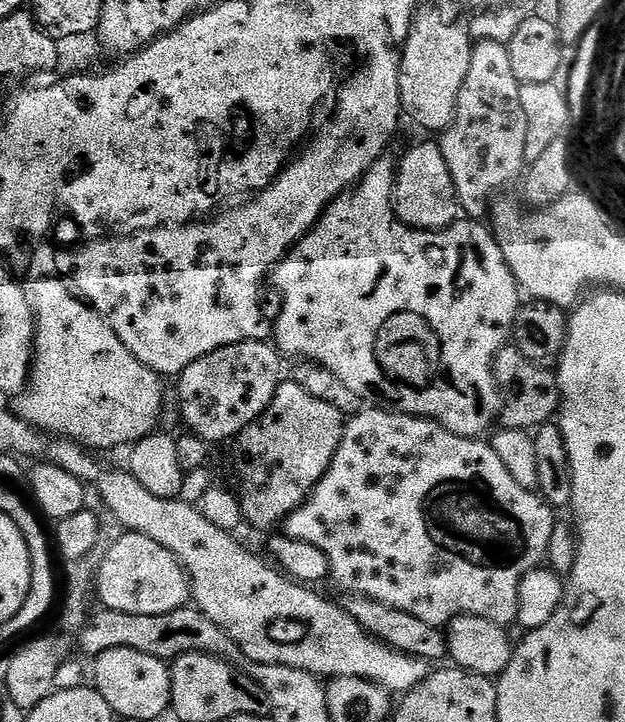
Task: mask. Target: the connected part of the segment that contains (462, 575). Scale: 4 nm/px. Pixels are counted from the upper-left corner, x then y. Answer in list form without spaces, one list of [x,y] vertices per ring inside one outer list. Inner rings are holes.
[[[364,406],[355,416],[347,417],[334,462],[330,462],[328,472],[314,486],[308,499],[285,518],[282,532],[290,538],[310,542],[310,546],[318,546],[318,550],[326,554],[331,583],[336,583],[341,593],[366,594],[394,610],[414,614],[414,618],[422,618],[422,622],[430,622],[435,628],[444,628],[459,616],[477,616],[495,624],[512,626],[518,614],[518,588],[522,586],[522,578],[526,578],[530,570],[541,567],[547,557],[551,532],[558,523],[555,515],[552,505],[547,504],[543,496],[514,482],[510,470],[506,470],[502,458],[498,458],[487,439],[459,436],[421,416],[404,416],[380,406]]]

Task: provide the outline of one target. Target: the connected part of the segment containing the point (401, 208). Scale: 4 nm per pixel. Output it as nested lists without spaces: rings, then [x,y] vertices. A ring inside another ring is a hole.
[[[439,143],[416,144],[398,160],[394,203],[396,217],[411,228],[448,230],[457,223],[461,215],[460,204],[450,178],[450,166],[446,166],[446,158],[442,158]]]

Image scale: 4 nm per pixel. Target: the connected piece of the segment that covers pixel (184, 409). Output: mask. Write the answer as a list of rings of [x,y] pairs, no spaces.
[[[259,340],[222,347],[213,354],[204,355],[197,362],[192,362],[180,373],[176,382],[182,398],[180,410],[185,424],[189,427],[187,429],[209,444],[235,439],[250,422],[257,420],[269,408],[282,378],[281,363],[283,361],[279,351],[271,343]]]

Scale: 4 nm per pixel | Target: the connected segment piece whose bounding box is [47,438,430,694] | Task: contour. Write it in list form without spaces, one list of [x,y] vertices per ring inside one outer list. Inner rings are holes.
[[[56,438],[51,443],[52,449],[49,450],[47,459],[66,470],[66,474],[74,474],[74,478],[83,480],[85,485],[96,484],[109,514],[121,524],[121,529],[137,532],[146,538],[154,538],[158,546],[174,554],[174,558],[188,574],[190,596],[195,607],[204,612],[210,622],[222,626],[222,630],[226,630],[229,638],[251,663],[290,666],[306,670],[317,678],[362,678],[382,685],[392,694],[406,694],[411,688],[418,687],[428,676],[429,661],[419,660],[418,657],[408,656],[404,652],[395,652],[389,644],[375,640],[362,626],[358,626],[356,619],[346,614],[346,610],[340,607],[335,599],[327,600],[326,597],[319,596],[315,587],[285,576],[263,555],[255,556],[250,549],[243,548],[231,531],[219,529],[208,522],[197,505],[187,504],[179,498],[158,498],[158,494],[150,494],[150,490],[146,490],[146,486],[142,486],[142,482],[138,482],[138,478],[134,478],[127,470],[103,472],[99,462],[92,457],[95,455],[74,440]]]

